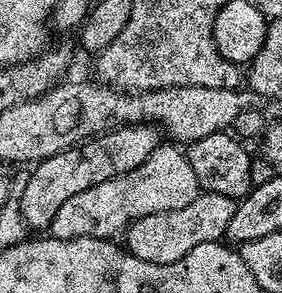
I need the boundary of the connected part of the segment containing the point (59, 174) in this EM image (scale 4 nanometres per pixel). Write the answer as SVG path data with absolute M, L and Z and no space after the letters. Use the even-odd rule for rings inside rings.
M134 123L86 139L84 143L67 147L53 157L34 164L30 168L31 176L23 183L23 191L18 192L25 225L32 232L46 232L53 217L57 217L57 209L61 209L69 197L85 193L85 189L93 189L93 185L101 185L101 181L121 177L121 173L129 173L129 169L137 169L137 165L141 165L141 161L145 161L145 157L149 157L149 153L160 145L161 132L158 127L149 123Z

